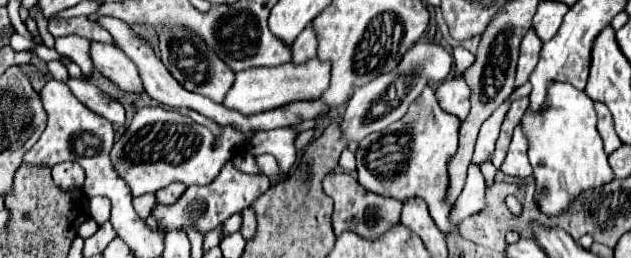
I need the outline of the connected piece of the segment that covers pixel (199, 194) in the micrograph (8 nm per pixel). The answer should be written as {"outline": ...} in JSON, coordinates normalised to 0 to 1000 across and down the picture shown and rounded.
{"outline":[[[363,624],[334,717],[328,717],[328,725],[309,725],[309,717],[296,725],[290,764],[284,771],[284,787],[277,787],[271,802],[249,795],[242,810],[242,833],[252,849],[252,864],[265,895],[274,895],[274,888],[290,888],[293,895],[296,880],[315,880],[315,895],[328,903],[328,895],[341,888],[344,872],[350,872],[357,849],[363,849],[366,833],[382,826],[385,810],[391,810],[423,733],[426,733],[426,694],[420,678],[388,678],[388,671],[376,663],[369,647],[369,632]]]}

